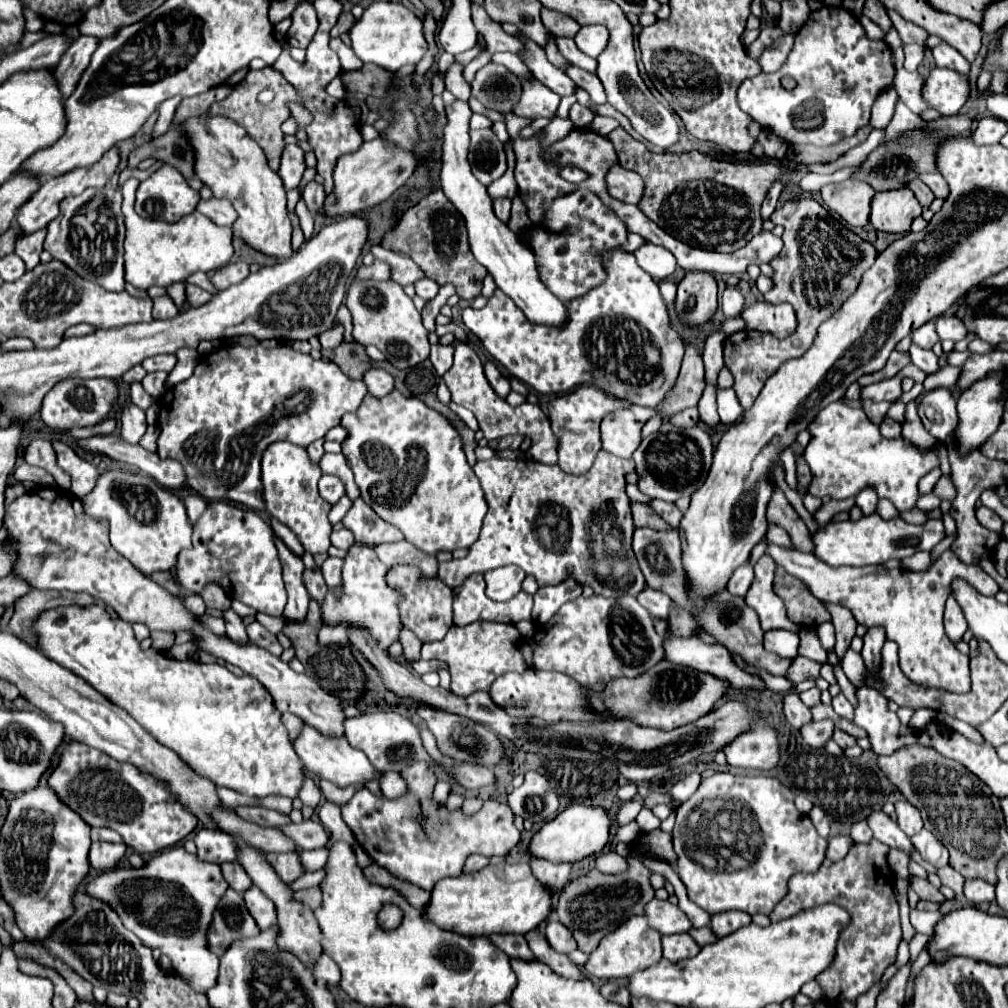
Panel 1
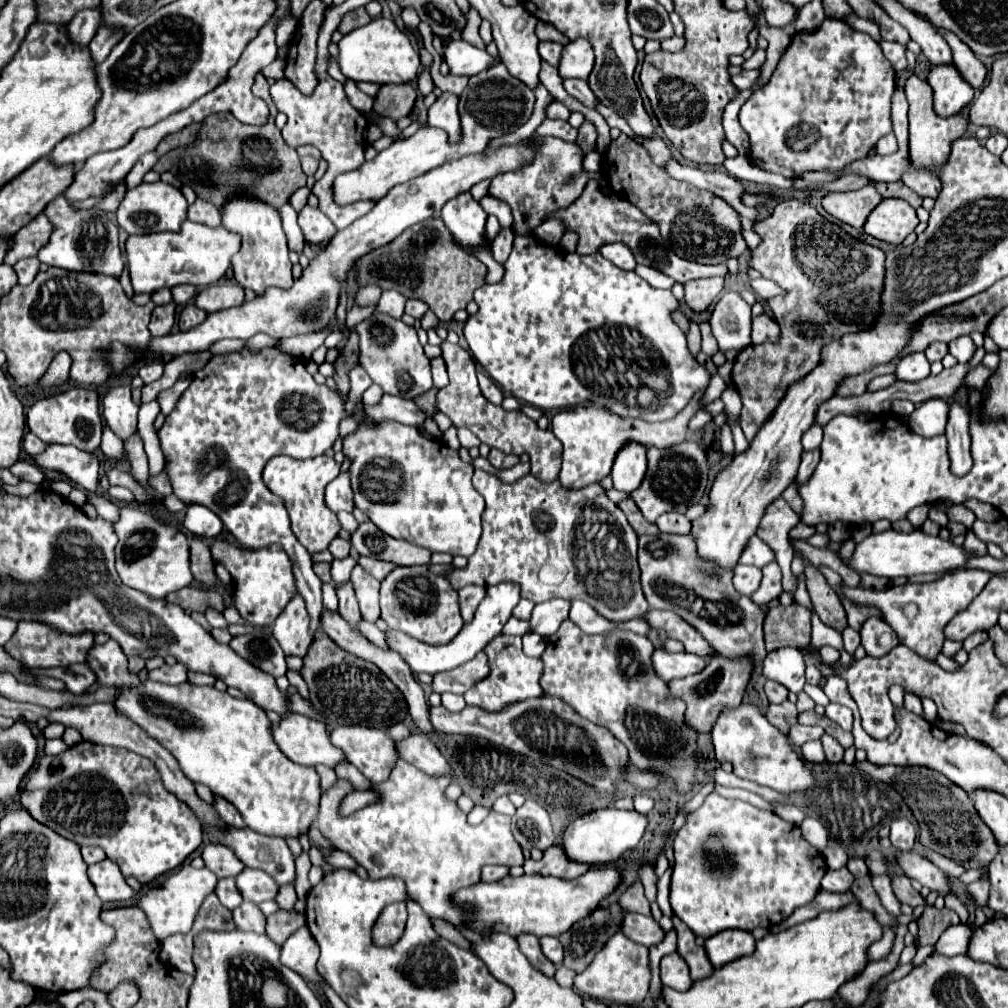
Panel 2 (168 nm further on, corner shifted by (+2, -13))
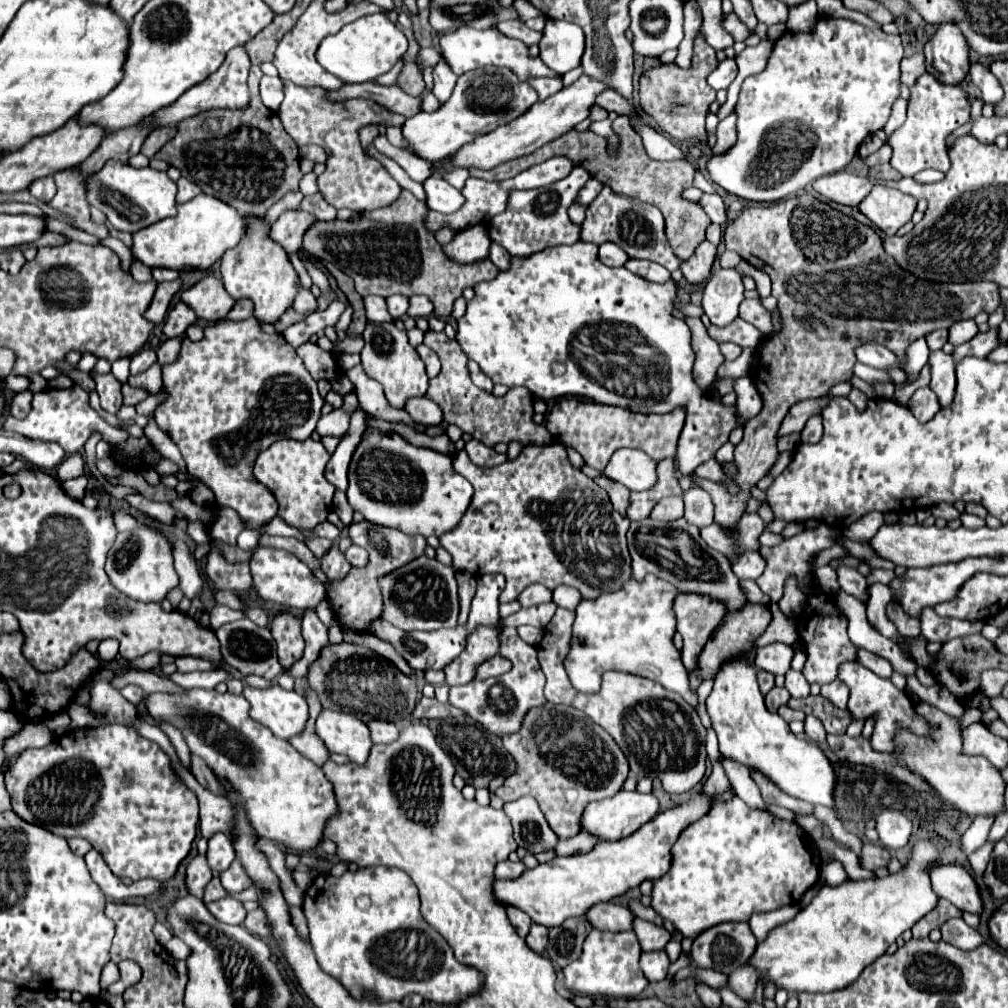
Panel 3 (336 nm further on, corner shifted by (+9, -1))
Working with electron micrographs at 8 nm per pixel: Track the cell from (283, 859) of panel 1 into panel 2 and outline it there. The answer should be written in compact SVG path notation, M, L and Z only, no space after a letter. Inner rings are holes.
M245 868L237 878L235 878L237 890L241 892L243 898L247 898L253 904L261 904L265 900L273 900L277 896L277 884L273 884L273 878L267 876L261 870Z

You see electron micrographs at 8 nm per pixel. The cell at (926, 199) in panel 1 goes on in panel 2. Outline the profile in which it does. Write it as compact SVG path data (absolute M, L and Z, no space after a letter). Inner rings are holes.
M877 182L875 188L877 188L877 192L879 192L883 198L885 198L885 196L903 198L903 200L907 200L913 208L919 208L919 206L921 206L921 196L917 196L911 188L905 188L905 184L901 184L901 182L891 182L891 184Z

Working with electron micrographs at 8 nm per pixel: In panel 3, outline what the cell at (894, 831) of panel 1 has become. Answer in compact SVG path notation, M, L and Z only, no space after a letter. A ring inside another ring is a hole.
M938 864L930 870L930 880L934 892L940 898L950 900L960 910L968 910L974 914L982 912L982 900L972 876L954 864Z

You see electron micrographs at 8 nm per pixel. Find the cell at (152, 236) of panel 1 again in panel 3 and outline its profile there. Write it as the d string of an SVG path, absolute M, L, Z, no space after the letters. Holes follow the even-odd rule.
M200 194L186 204L178 204L178 214L132 234L132 256L148 268L208 270L228 248L234 248L244 234L244 218L228 204Z

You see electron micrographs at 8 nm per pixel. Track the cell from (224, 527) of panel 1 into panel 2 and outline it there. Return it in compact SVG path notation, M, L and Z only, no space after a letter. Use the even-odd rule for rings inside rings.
M217 536L211 546L211 556L231 572L231 578L235 580L235 606L253 626L271 626L287 602L297 594L293 564L279 544L263 550L243 550L229 538Z

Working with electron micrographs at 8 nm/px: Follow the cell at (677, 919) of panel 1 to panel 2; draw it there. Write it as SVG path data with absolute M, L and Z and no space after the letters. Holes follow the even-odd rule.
M629 912L629 914L623 916L621 932L629 940L643 944L643 946L659 944L665 938L665 932L661 930L661 926L651 916L641 916L641 914L635 914L635 912ZM657 936L659 936L659 940L657 940Z

